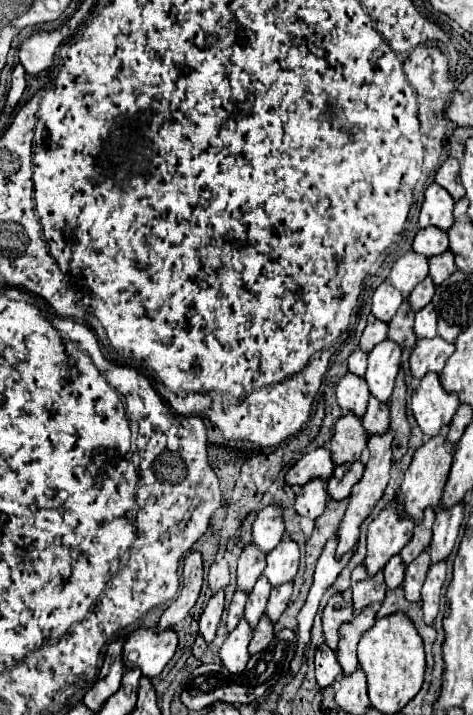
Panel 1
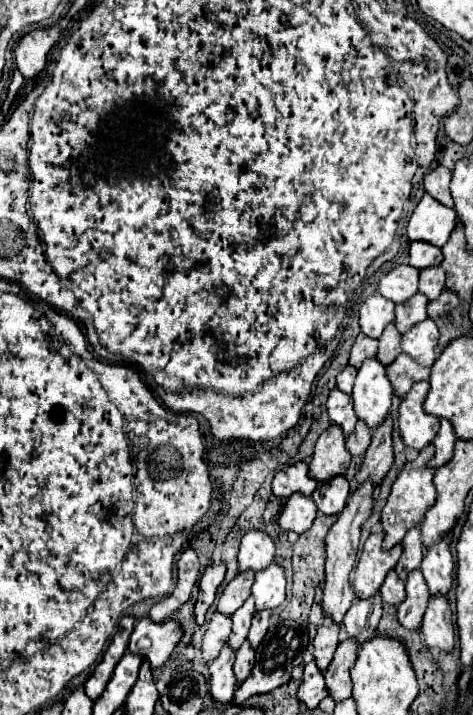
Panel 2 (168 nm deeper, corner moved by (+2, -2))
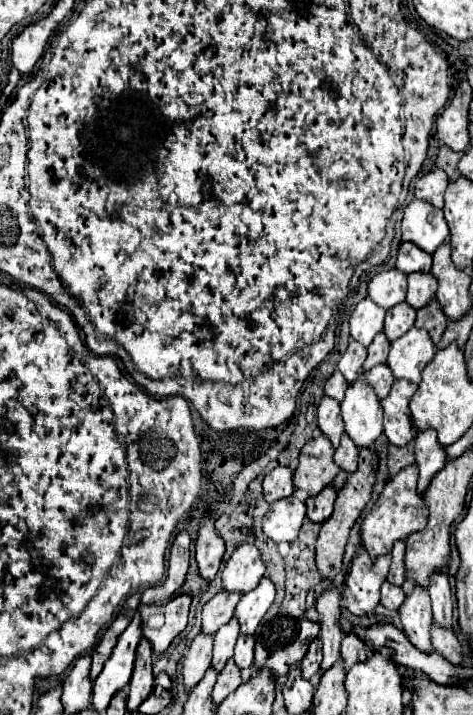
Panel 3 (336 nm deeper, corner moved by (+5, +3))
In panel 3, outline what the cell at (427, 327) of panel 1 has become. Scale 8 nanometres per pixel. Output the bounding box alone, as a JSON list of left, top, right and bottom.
[387,327,435,383]

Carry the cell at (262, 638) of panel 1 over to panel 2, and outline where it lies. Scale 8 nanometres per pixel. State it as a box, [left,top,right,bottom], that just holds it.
[234,642,254,684]

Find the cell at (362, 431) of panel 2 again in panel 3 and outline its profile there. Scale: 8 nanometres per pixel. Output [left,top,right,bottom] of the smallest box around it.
[335,437,357,473]

